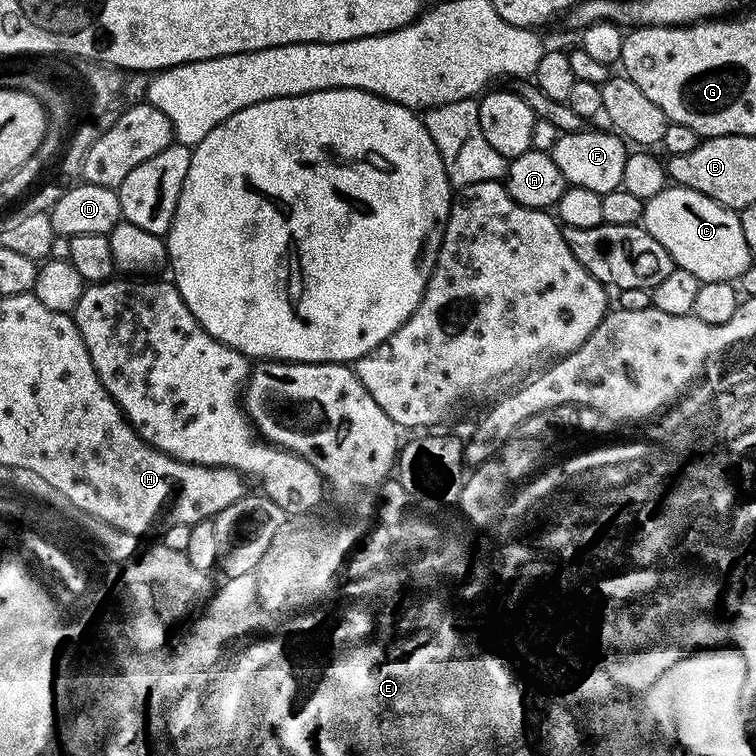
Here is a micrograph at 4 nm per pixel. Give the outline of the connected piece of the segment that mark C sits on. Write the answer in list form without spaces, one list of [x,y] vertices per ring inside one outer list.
[[[665,186],[644,205],[642,225],[669,251],[675,267],[690,270],[701,282],[739,281],[742,273],[754,262],[742,234],[742,222],[731,208],[724,208],[714,198],[698,194],[698,190]]]

